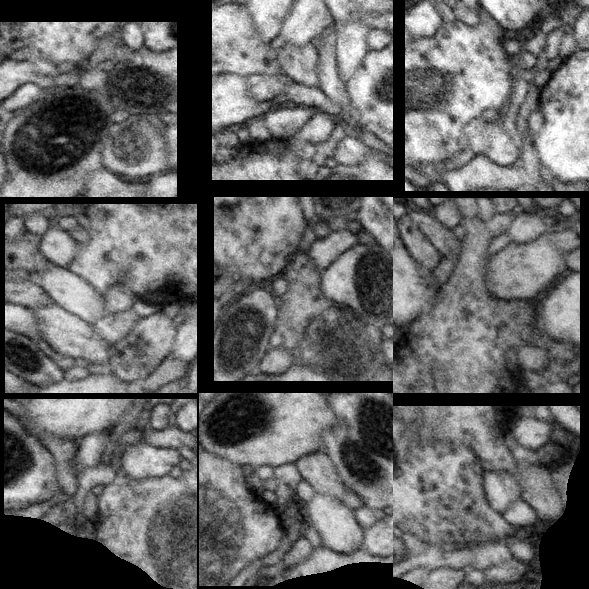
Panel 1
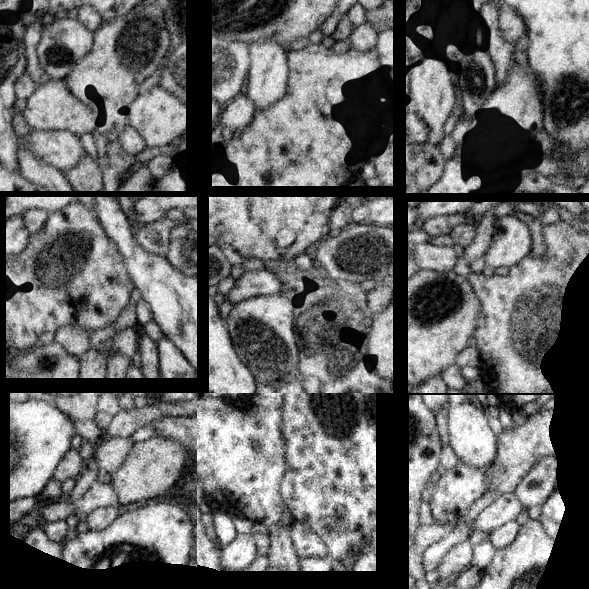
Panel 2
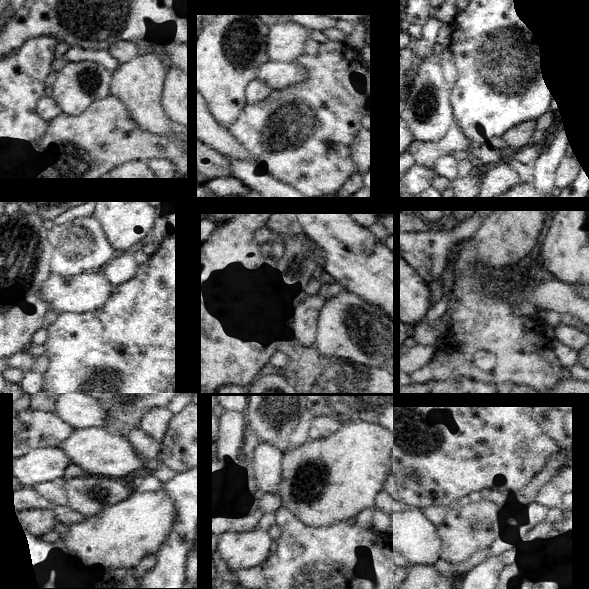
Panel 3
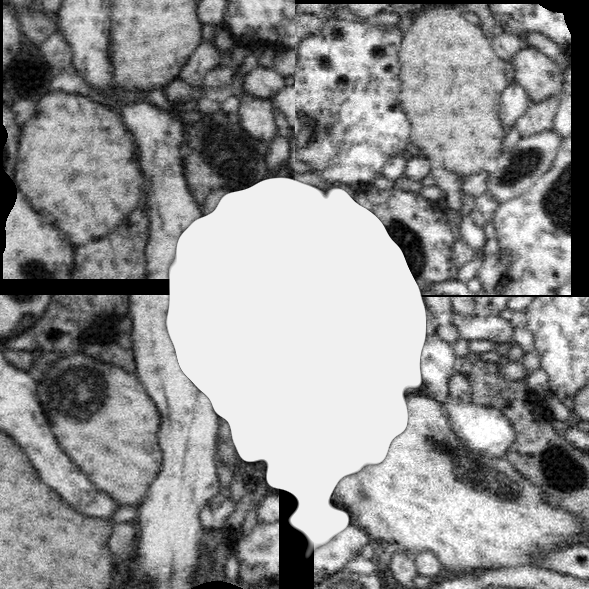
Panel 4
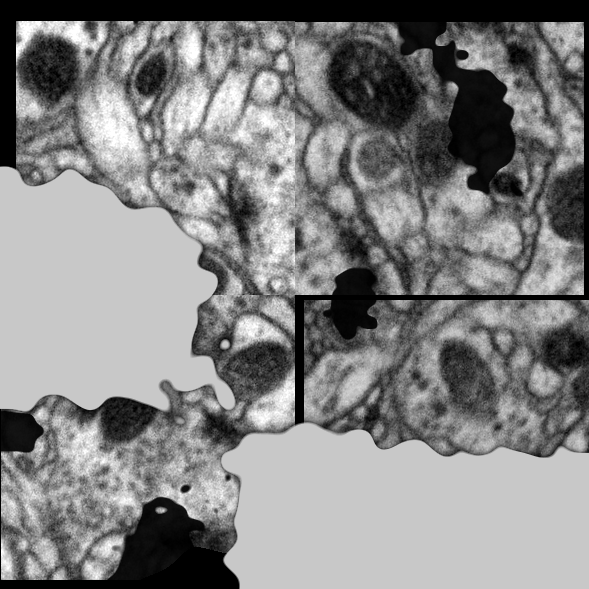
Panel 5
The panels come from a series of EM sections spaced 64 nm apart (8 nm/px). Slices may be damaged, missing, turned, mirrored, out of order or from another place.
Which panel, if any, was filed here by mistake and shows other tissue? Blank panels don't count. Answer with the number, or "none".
4

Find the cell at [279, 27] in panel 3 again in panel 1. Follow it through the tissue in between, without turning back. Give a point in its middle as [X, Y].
[421, 19]

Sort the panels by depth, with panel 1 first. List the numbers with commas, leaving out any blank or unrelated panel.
1, 5, 2, 3

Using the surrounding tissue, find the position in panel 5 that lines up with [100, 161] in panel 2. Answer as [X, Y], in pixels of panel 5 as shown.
[434, 269]

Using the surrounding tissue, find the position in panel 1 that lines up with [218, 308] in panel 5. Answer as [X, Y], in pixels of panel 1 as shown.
[310, 311]

